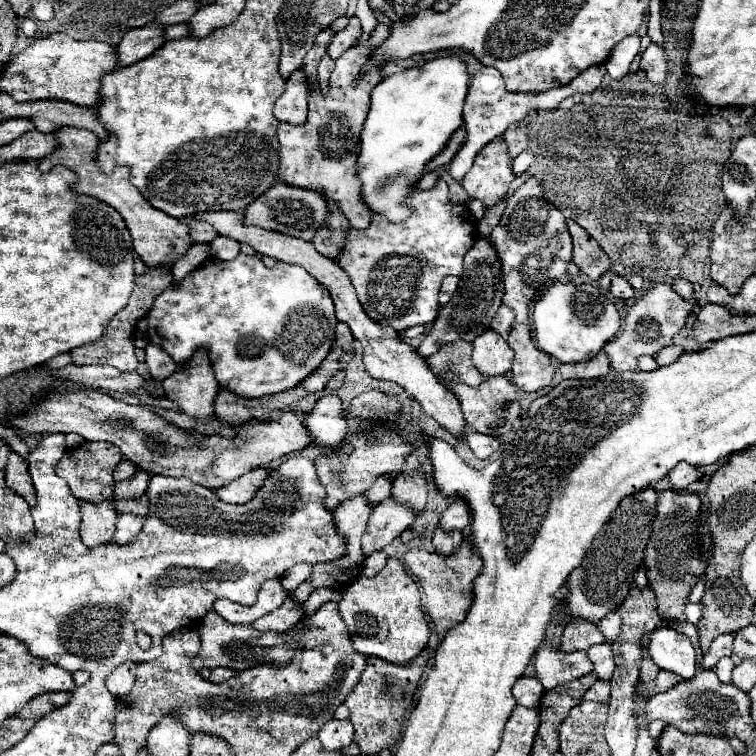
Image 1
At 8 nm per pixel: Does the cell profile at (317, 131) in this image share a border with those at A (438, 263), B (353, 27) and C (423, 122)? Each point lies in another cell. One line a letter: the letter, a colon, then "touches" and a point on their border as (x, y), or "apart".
A: touches (363, 228)
B: touches (343, 53)
C: touches (358, 150)

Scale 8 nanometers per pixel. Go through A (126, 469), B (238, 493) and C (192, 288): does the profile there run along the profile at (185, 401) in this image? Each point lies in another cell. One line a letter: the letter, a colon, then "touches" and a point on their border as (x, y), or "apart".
A: apart
B: apart
C: touches (210, 364)

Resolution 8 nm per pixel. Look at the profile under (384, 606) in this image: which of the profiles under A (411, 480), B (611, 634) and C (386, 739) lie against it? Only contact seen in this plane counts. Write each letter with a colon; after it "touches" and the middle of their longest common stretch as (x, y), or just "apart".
A: apart
B: apart
C: touches (394, 663)

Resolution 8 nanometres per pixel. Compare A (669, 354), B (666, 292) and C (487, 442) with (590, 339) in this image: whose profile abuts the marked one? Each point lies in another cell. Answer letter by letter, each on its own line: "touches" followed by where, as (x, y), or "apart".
A: apart
B: touches (608, 342)
C: apart

